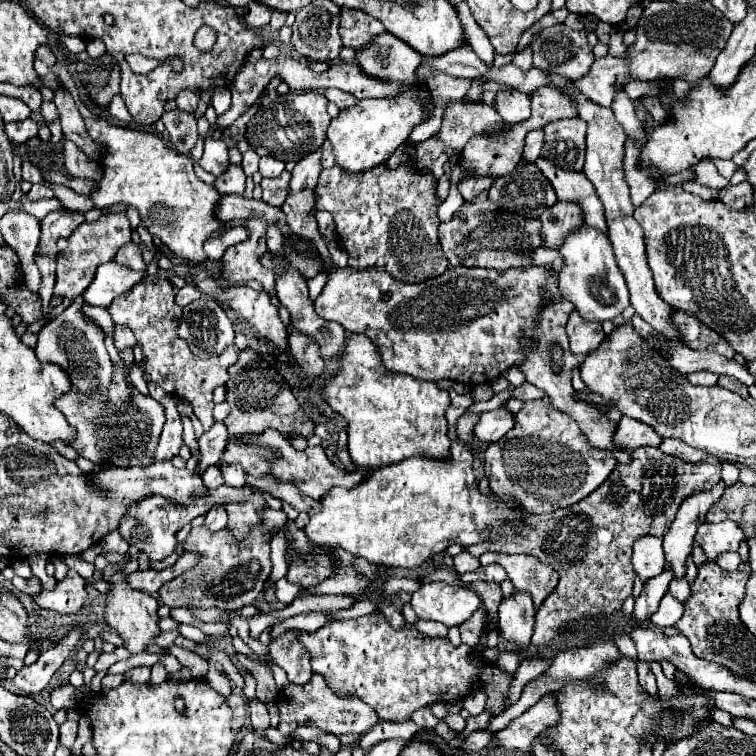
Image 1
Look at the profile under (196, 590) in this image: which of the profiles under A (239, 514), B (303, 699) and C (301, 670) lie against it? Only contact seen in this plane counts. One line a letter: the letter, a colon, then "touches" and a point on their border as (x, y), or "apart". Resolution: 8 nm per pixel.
A: touches (249, 532)
B: apart
C: apart

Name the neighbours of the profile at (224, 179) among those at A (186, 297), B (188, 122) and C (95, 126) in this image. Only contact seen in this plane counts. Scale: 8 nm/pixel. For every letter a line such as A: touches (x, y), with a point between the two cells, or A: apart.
A: apart
B: apart
C: touches (217, 190)

